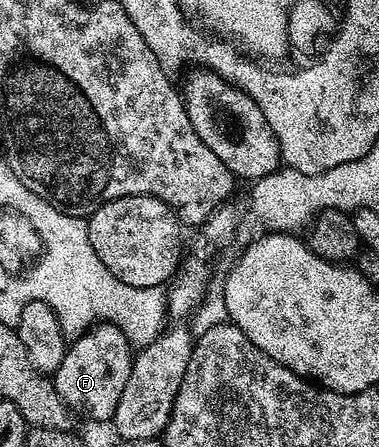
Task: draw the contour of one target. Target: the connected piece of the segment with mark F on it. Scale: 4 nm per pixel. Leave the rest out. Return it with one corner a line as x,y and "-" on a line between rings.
97,323
65,348
64,358
54,374
54,384
62,403
66,403
73,413
81,418
93,417
96,421
111,422
116,415
118,399
122,399
122,390
126,388
126,379
130,379
130,367
134,356
133,346
129,345
126,335
118,327
107,323

